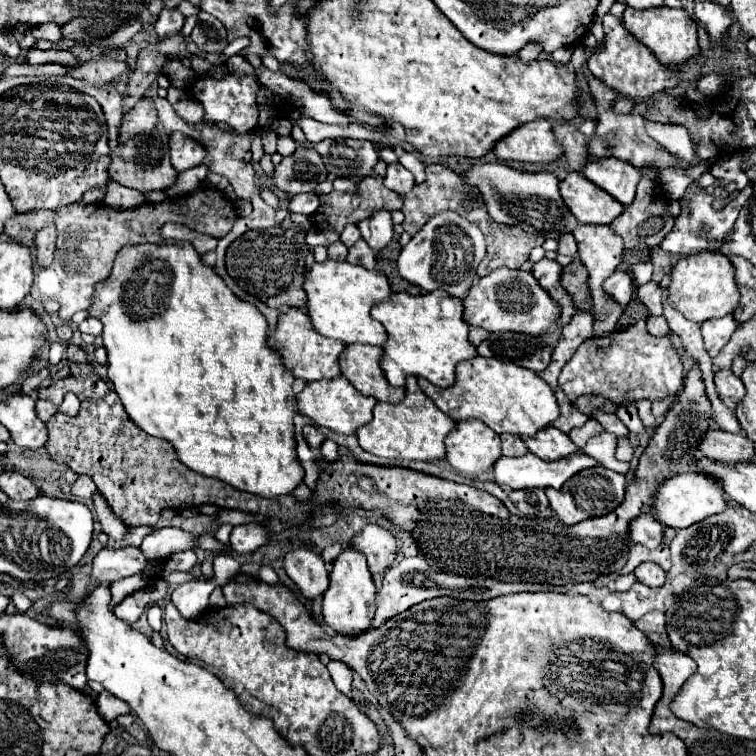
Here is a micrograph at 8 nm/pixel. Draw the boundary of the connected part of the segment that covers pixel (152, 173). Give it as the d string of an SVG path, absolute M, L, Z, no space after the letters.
M155 129L155 133L153 131L143 133L143 135L129 139L127 143L119 143L111 151L109 175L113 181L117 181L123 187L131 187L141 193L149 193L149 191L163 191L165 187L169 187L175 181L177 171L171 167L169 159L167 159L167 141L159 139L159 133Z

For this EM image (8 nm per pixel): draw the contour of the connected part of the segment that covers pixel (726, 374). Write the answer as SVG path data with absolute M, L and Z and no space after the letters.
M719 369L715 371L715 387L719 393L719 399L729 407L735 409L739 399L745 395L745 387L739 377L735 377L729 369Z

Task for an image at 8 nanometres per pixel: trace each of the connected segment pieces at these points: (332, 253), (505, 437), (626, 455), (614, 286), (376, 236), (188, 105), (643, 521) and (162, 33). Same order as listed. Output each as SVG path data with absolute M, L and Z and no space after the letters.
M341 241L329 245L327 251L329 251L329 259L333 259L333 261L345 261L347 259L347 247Z
M509 433L501 435L501 455L519 457L519 455L525 455L525 453L529 453L529 451L523 447L523 441L519 437L509 435Z
M627 437L618 438L615 456L622 462L631 461L631 457L633 457L633 445L631 445L631 441Z
M615 271L607 281L603 283L605 295L609 295L613 301L617 301L621 307L627 307L633 295L633 279L625 271Z
M377 211L373 217L361 221L357 227L361 231L361 237L369 243L373 251L387 247L387 243L393 239L393 223L389 211Z
M181 99L177 105L173 105L173 109L183 121L203 125L203 107L195 99Z
M643 513L631 521L629 537L631 537L631 541L635 541L647 549L655 549L663 541L663 529L665 527L661 523L655 523L655 519L651 519L651 513Z
M163 9L155 21L155 31L159 37L173 37L183 29L185 17L177 9Z

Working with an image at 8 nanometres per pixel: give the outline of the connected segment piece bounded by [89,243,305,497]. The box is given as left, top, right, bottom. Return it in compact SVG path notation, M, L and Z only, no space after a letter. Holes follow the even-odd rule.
M185 243L185 247L179 245L131 245L131 247L123 247L117 253L115 259L115 267L113 273L107 281L99 283L95 295L93 295L93 303L89 307L89 315L97 317L103 323L103 347L107 347L107 379L113 383L115 393L119 395L129 419L147 435L165 439L173 445L177 457L181 463L185 463L189 469L203 473L207 477L217 477L225 483L229 483L231 487L237 487L239 491L247 491L259 497L279 497L279 495L291 495L293 489L303 481L305 471L301 467L301 463L297 463L297 441L295 441L295 427L293 427L293 417L295 417L295 395L291 391L291 385L295 381L295 377L285 371L283 361L279 359L279 353L271 351L267 347L267 321L265 317L255 309L255 305L245 303L241 299L237 299L235 295L231 295L231 291L227 291L227 285L223 281L217 279L219 275L215 275L215 271L211 267L205 267L201 263L199 253L191 247L191 243ZM147 263L151 263L149 267L169 267L169 303L165 307L163 313L143 319L143 321L135 321L129 311L127 305L123 301L125 295L125 285L135 277L137 267L145 267Z

